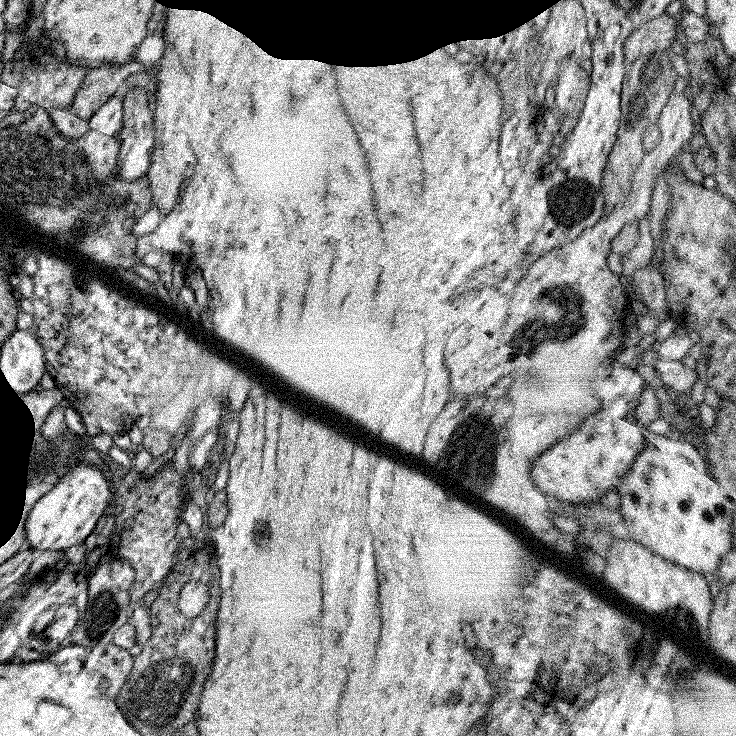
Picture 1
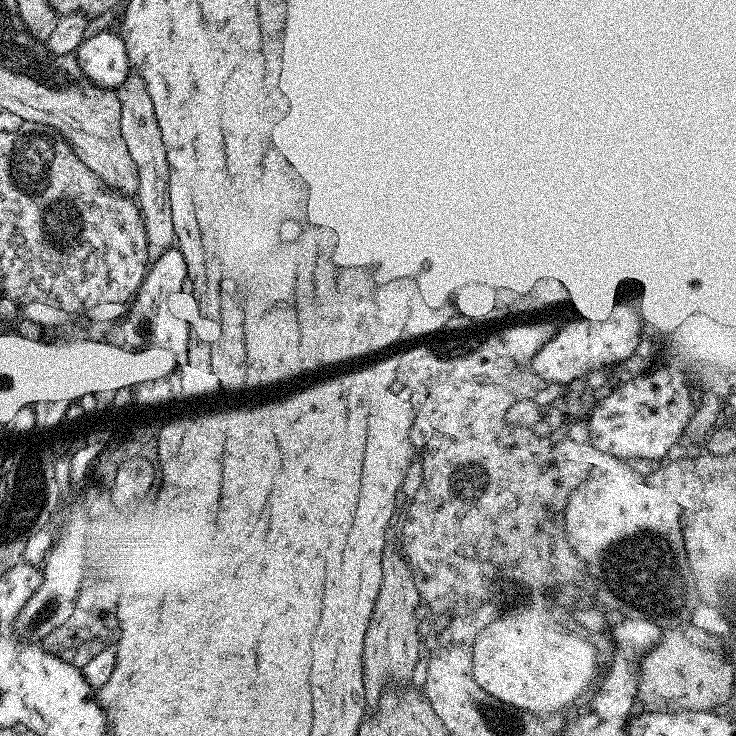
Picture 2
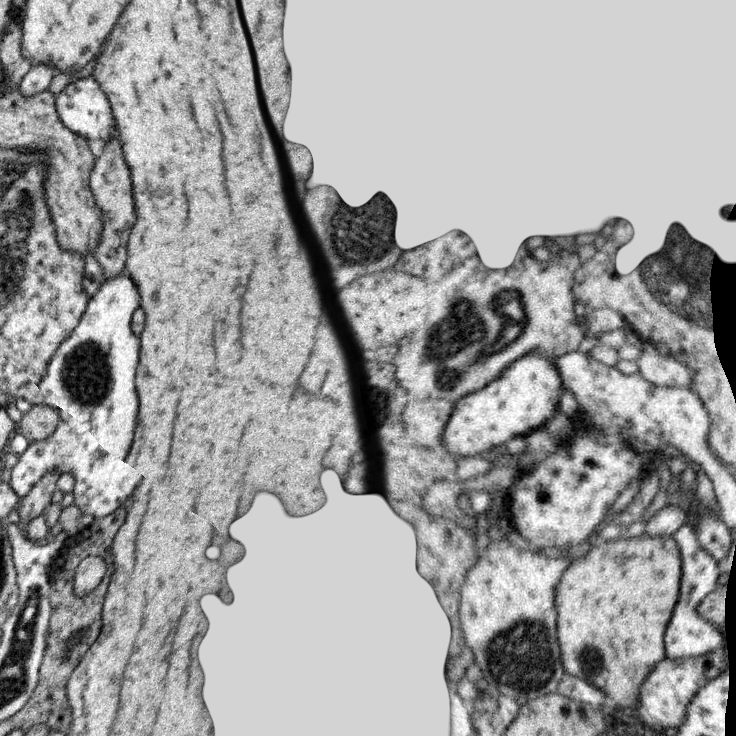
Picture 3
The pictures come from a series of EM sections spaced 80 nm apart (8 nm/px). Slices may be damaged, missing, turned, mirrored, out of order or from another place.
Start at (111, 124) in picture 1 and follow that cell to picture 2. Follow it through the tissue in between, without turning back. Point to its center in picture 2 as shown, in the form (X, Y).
(103, 59)

